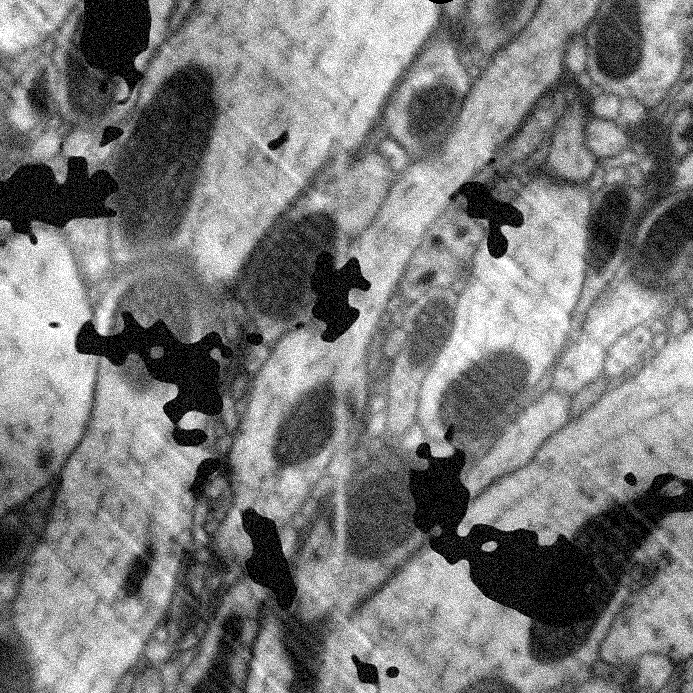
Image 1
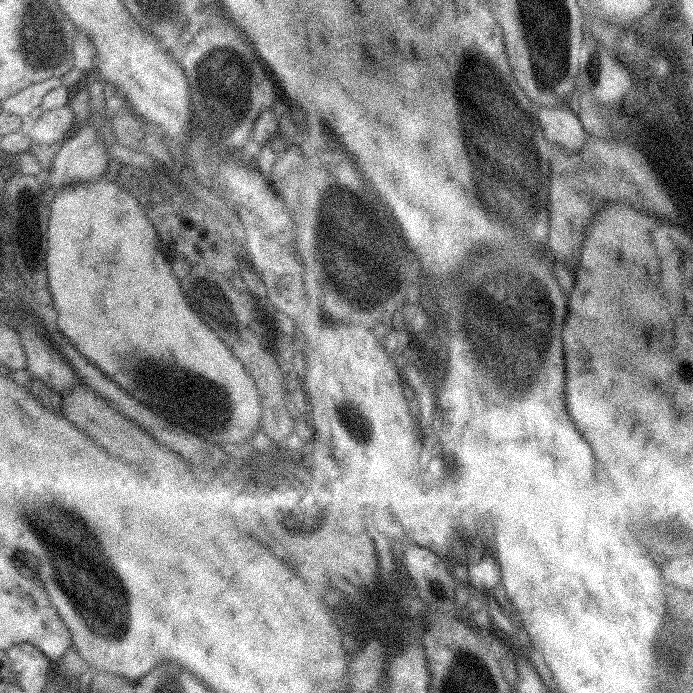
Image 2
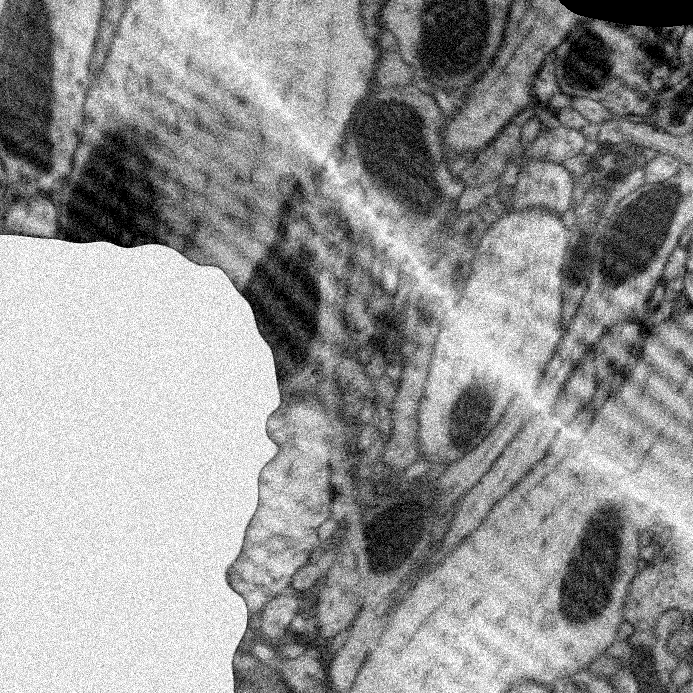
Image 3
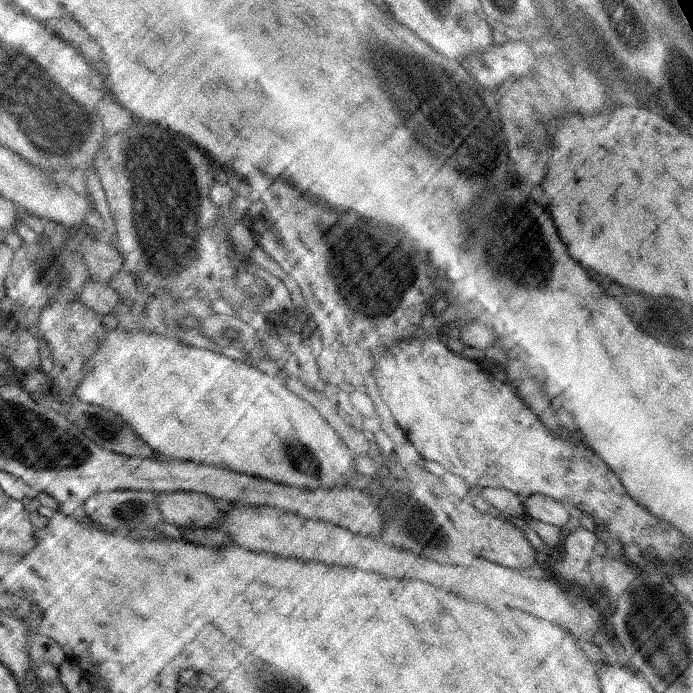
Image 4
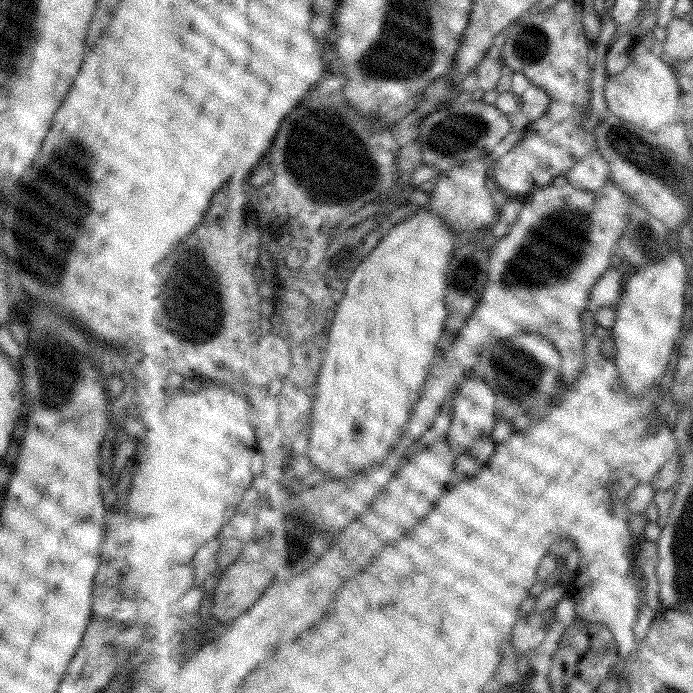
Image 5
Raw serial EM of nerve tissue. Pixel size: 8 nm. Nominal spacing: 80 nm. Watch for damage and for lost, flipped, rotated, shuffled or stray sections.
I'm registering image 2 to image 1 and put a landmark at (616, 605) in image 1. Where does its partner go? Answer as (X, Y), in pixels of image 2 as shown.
(54, 592)

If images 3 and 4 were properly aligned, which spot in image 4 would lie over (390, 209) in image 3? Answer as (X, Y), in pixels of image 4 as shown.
(196, 222)

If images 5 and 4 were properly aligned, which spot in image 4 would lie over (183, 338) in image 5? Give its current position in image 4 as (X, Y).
(401, 306)

